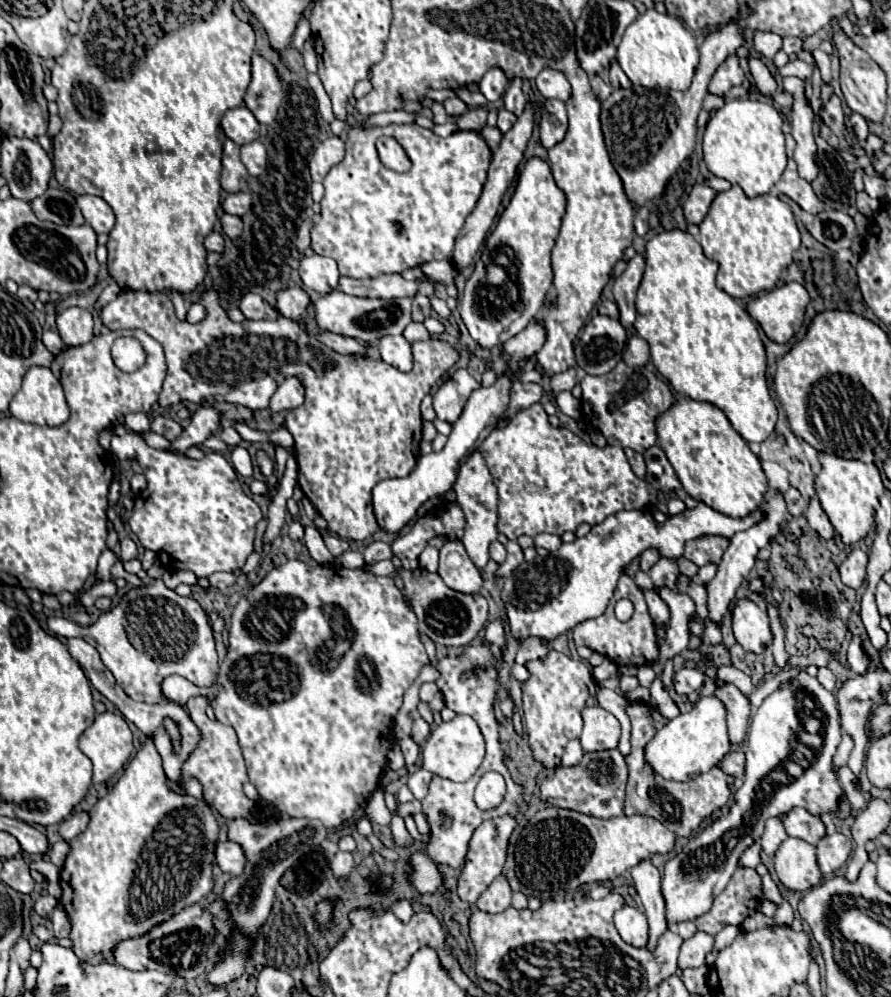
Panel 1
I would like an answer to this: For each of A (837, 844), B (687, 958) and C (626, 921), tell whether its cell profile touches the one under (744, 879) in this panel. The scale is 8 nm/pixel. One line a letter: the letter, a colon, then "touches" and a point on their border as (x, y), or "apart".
A: apart
B: touches (706, 932)
C: apart

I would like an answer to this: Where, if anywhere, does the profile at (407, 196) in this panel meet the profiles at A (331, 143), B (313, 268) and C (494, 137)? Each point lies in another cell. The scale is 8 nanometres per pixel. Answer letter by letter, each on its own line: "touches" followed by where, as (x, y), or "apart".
A: touches (339, 162)
B: touches (333, 259)
C: touches (486, 141)

